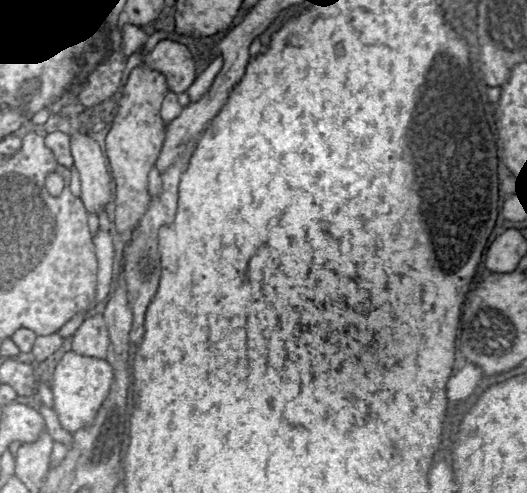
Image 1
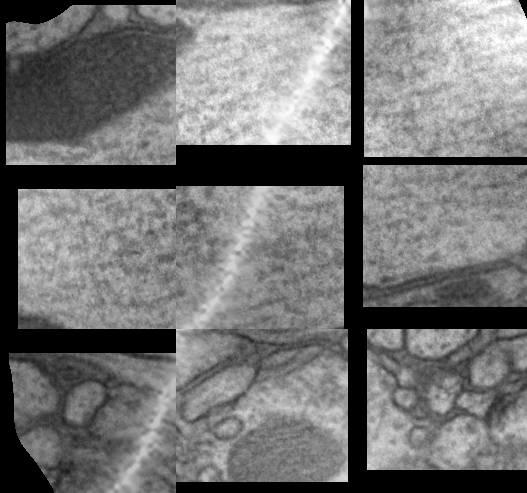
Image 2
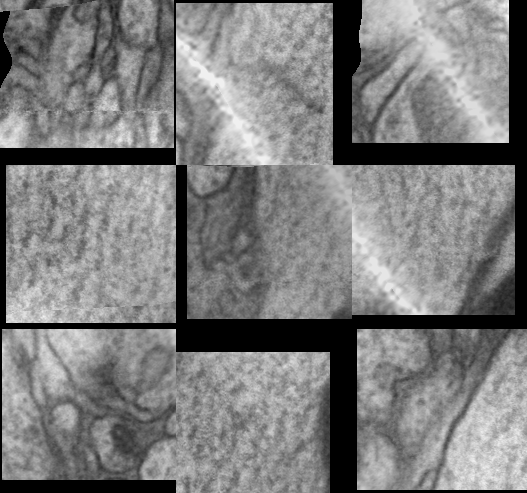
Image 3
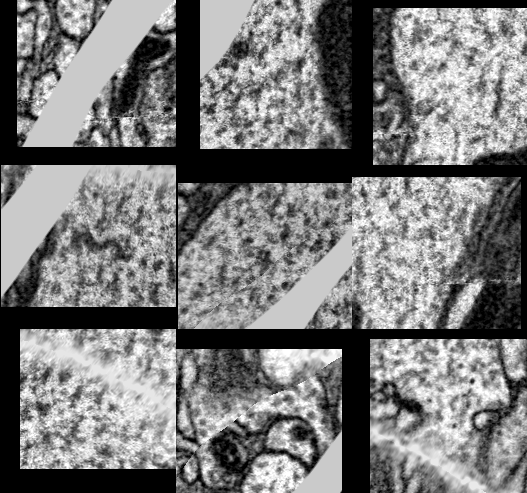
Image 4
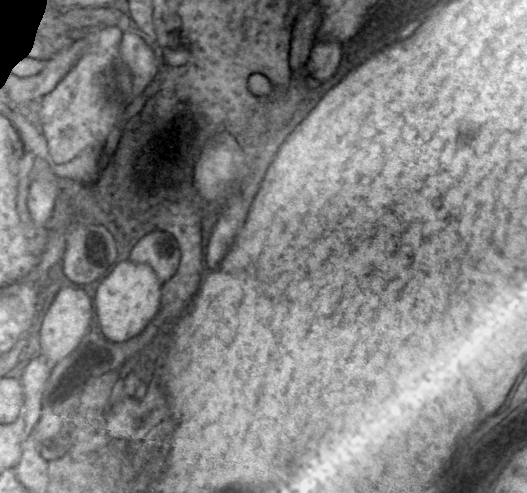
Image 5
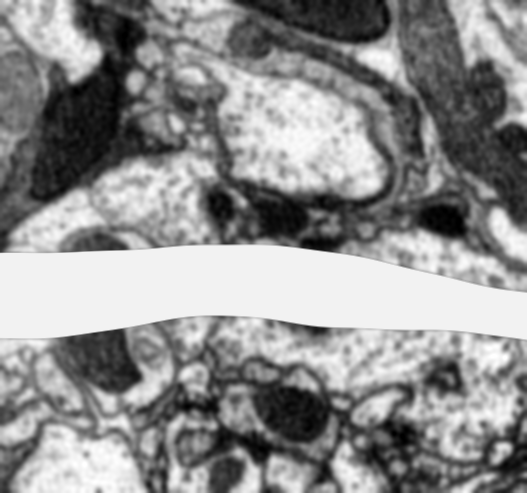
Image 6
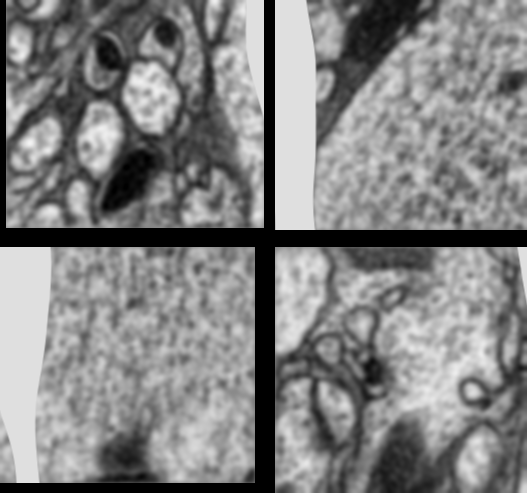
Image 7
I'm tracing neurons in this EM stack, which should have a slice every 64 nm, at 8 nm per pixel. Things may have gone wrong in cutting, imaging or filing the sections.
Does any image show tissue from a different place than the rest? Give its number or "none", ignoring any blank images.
6

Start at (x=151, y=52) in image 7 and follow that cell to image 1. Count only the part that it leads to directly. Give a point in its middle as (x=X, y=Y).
(x=92, y=339)

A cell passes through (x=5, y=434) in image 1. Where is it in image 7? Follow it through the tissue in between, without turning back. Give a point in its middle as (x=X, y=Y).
(x=101, y=135)

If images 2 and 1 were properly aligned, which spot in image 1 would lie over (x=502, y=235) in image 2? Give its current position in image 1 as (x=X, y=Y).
(x=151, y=484)

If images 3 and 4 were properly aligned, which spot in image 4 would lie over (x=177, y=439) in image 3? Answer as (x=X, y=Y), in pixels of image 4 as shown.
(x=300, y=254)

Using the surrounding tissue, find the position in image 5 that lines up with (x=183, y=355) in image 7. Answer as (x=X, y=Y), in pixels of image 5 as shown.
(x=370, y=380)

